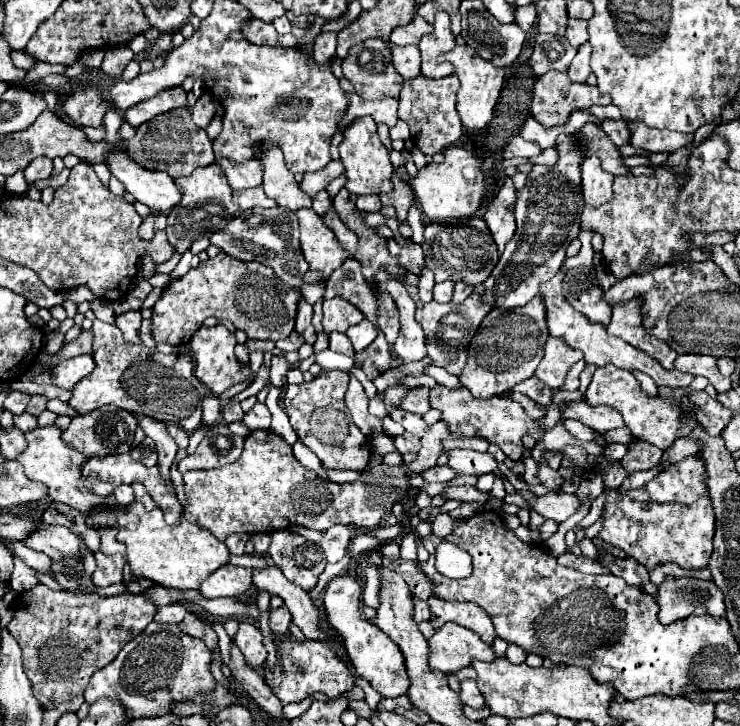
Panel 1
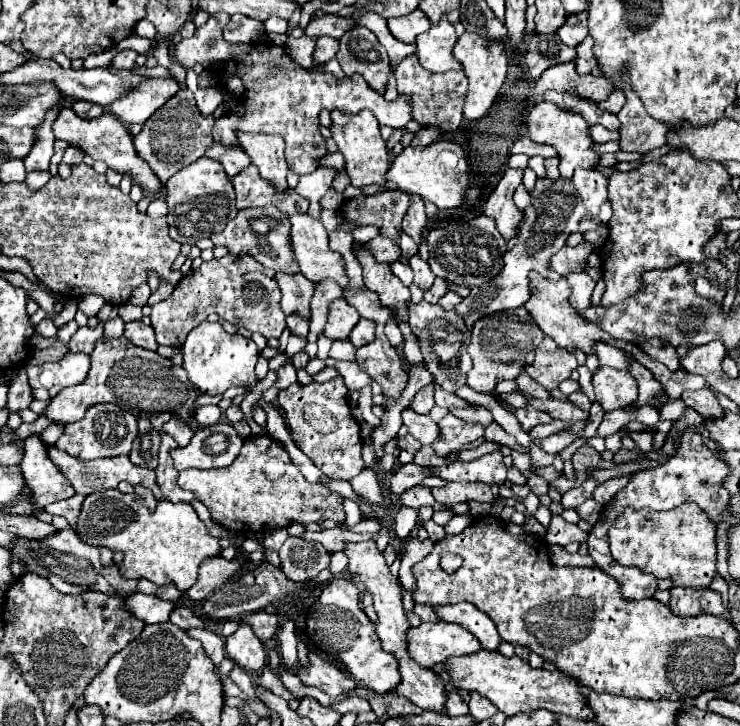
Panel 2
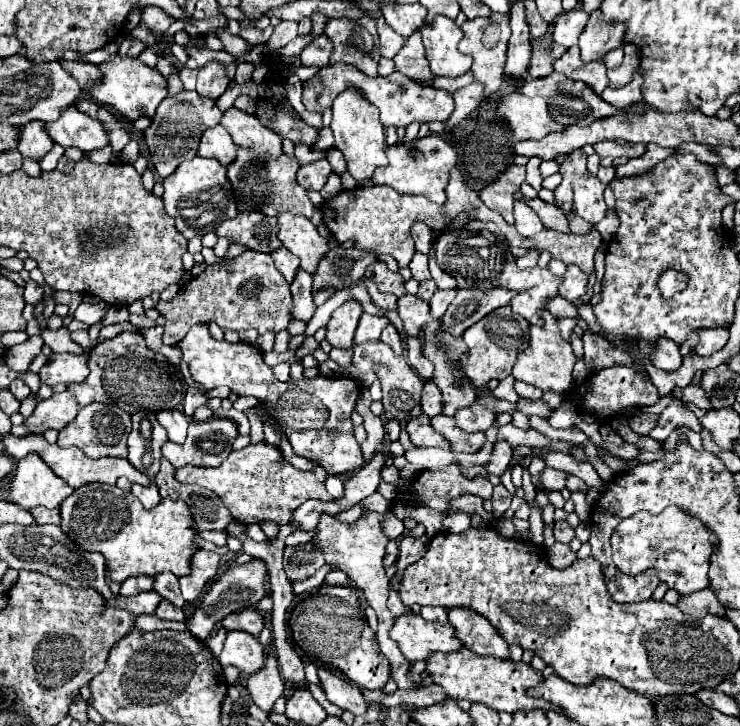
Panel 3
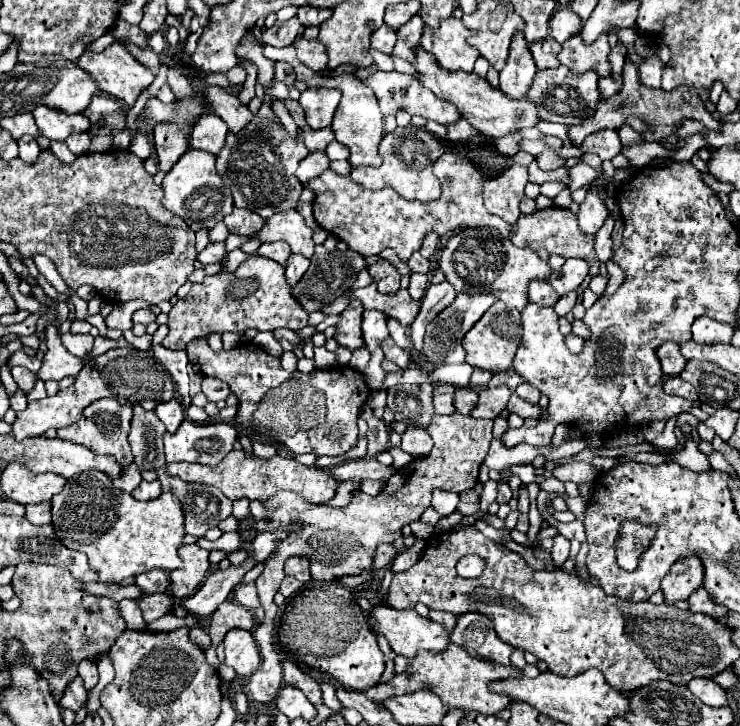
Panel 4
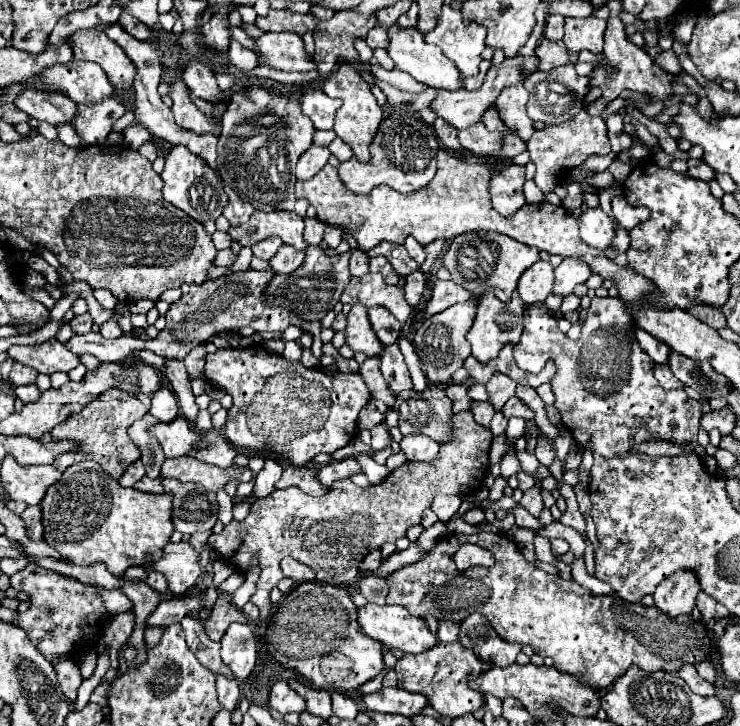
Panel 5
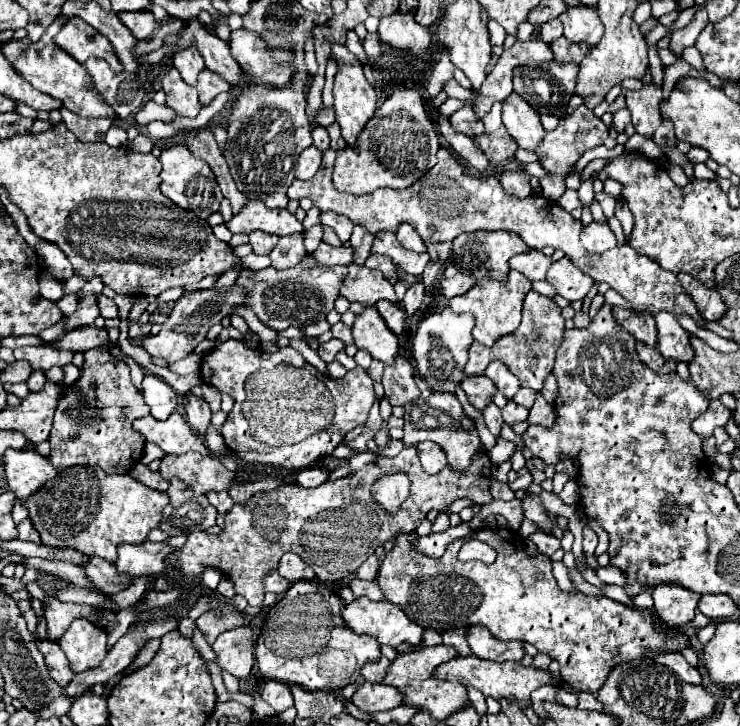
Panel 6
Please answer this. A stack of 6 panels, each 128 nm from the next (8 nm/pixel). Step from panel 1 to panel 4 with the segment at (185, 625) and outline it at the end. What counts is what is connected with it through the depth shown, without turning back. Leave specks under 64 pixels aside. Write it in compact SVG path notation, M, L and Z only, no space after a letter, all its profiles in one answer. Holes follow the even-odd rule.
M144 594L136 604L144 614L144 622L154 622L172 610L172 598L168 594Z

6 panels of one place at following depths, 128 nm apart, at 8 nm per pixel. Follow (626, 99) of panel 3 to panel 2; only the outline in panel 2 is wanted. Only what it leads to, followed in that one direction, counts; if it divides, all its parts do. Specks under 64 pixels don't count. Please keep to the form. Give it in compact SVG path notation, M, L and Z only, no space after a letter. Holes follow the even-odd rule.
M614 90L612 96L608 96L608 100L600 102L598 106L600 106L602 110L608 110L608 112L612 112L612 114L618 114L618 112L622 110L624 104L626 104L626 96L624 96L624 92L622 92L622 90Z

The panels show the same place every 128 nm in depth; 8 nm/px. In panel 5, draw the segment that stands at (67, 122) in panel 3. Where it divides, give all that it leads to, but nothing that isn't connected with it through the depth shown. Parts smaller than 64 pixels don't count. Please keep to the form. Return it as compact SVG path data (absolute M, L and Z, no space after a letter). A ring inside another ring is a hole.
M32 88L22 90L22 94L16 96L14 104L28 116L36 120L46 120L52 126L60 122L70 122L76 114L76 104L72 104L68 96L56 92L40 92Z

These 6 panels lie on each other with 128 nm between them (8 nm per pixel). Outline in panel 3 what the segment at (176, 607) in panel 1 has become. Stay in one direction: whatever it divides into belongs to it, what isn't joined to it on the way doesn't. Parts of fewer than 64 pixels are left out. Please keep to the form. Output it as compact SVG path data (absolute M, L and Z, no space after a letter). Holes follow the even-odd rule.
M138 592L136 596L116 596L116 606L118 608L124 608L132 614L154 614L158 602L162 600L162 596L158 592Z

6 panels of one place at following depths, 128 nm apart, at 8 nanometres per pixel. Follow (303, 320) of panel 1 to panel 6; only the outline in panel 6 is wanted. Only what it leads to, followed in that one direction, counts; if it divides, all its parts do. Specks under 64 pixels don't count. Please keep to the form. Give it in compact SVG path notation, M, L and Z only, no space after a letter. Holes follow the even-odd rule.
M266 232L250 234L250 244L254 248L254 254L270 254L272 248L276 246L276 242L278 242L276 234L266 234Z

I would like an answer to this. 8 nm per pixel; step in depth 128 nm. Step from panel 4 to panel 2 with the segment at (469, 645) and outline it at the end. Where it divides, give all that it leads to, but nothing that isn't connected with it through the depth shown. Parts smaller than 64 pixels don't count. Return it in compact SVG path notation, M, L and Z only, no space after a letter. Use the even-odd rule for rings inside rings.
M460 602L460 604L452 604L452 606L434 606L436 614L440 616L440 620L444 622L456 622L464 628L468 628L478 642L482 644L484 650L498 650L502 638L494 626L494 622L480 612L476 606L468 604L468 602Z

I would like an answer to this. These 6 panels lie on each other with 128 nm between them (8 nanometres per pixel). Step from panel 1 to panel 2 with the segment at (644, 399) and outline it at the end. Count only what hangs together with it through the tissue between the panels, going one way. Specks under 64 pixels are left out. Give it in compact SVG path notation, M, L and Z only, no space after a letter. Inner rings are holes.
M600 366L594 374L594 392L602 410L612 412L632 404L638 396L638 386L627 371Z

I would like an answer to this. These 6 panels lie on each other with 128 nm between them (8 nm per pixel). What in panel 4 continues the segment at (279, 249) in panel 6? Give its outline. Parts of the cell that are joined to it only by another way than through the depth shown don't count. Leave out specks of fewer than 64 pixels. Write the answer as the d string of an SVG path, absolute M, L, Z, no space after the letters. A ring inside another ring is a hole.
M240 248L238 250L232 250L230 254L228 254L228 266L226 266L226 270L228 272L234 272L242 262L246 262L250 256L248 254L244 254ZM292 254L288 258L288 264L286 264L286 280L290 286L294 286L302 274L308 270L308 258L300 256L300 254Z

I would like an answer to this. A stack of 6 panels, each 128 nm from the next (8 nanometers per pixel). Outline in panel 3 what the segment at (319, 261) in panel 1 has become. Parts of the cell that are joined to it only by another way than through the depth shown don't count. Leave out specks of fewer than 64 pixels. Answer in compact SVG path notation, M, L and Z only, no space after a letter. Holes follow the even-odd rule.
M290 212L278 214L278 240L302 260L306 272L314 272L320 256L328 252L328 240L322 238L316 226L306 216ZM364 278L364 284L368 286L368 292L370 292L372 302L374 302L380 310L396 310L396 300L398 300L398 298L394 298L392 294L382 294L382 292L376 288L376 284L370 284L370 280L366 280L366 278Z

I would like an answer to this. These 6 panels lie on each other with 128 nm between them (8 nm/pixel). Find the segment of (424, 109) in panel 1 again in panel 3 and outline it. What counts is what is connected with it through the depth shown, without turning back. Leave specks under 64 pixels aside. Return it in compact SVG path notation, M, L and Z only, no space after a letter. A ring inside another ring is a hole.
M420 30L406 38L404 48L394 56L396 70L406 74L412 80L430 80L432 72L428 68L428 60L424 56L424 46L420 40Z

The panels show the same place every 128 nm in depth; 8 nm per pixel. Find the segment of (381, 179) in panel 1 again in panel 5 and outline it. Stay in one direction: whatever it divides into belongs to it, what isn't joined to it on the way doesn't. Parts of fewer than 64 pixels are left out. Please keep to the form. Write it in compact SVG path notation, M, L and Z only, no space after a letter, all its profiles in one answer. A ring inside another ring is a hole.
M342 62L340 68L328 76L328 80L322 84L322 90L330 96L330 98L340 98L342 100L342 106L340 110L336 112L336 122L334 122L334 132L338 138L342 138L352 150L354 150L354 156L362 162L370 160L370 152L368 152L368 144L372 142L376 130L378 130L378 124L380 120L384 118L384 112L382 108L378 106L376 98L372 96L370 92L370 86L364 82L364 78L360 76L360 72L352 66L352 64L346 64Z

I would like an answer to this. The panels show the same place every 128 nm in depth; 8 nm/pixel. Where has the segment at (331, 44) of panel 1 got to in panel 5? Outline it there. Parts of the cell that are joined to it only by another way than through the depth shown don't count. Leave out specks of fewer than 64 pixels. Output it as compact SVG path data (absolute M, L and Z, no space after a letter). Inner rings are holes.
M266 32L254 38L254 44L258 64L268 64L282 72L308 72L316 68L304 52L302 38L294 32Z

